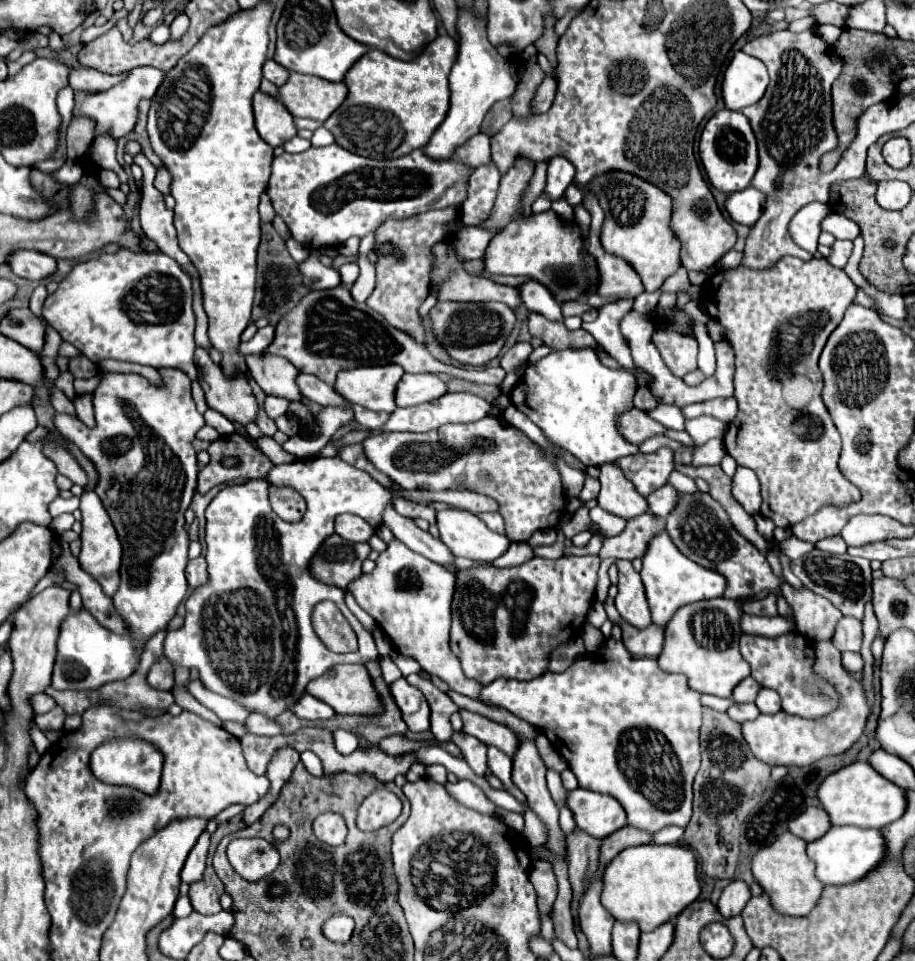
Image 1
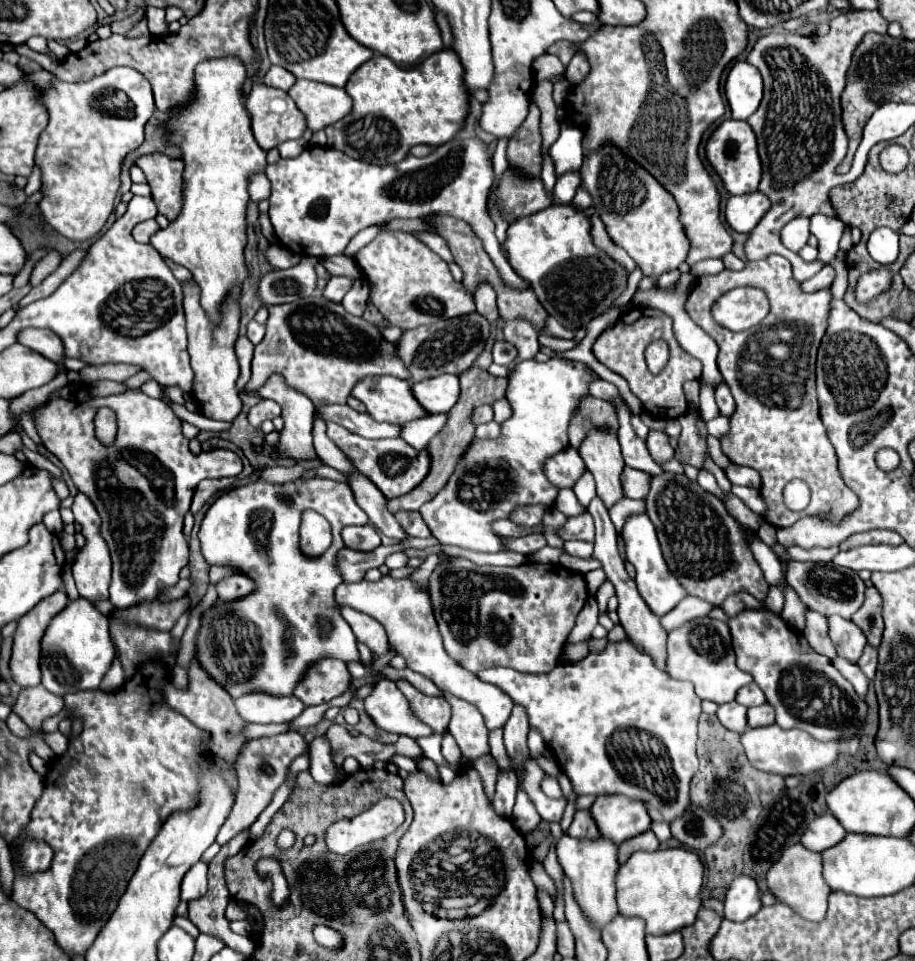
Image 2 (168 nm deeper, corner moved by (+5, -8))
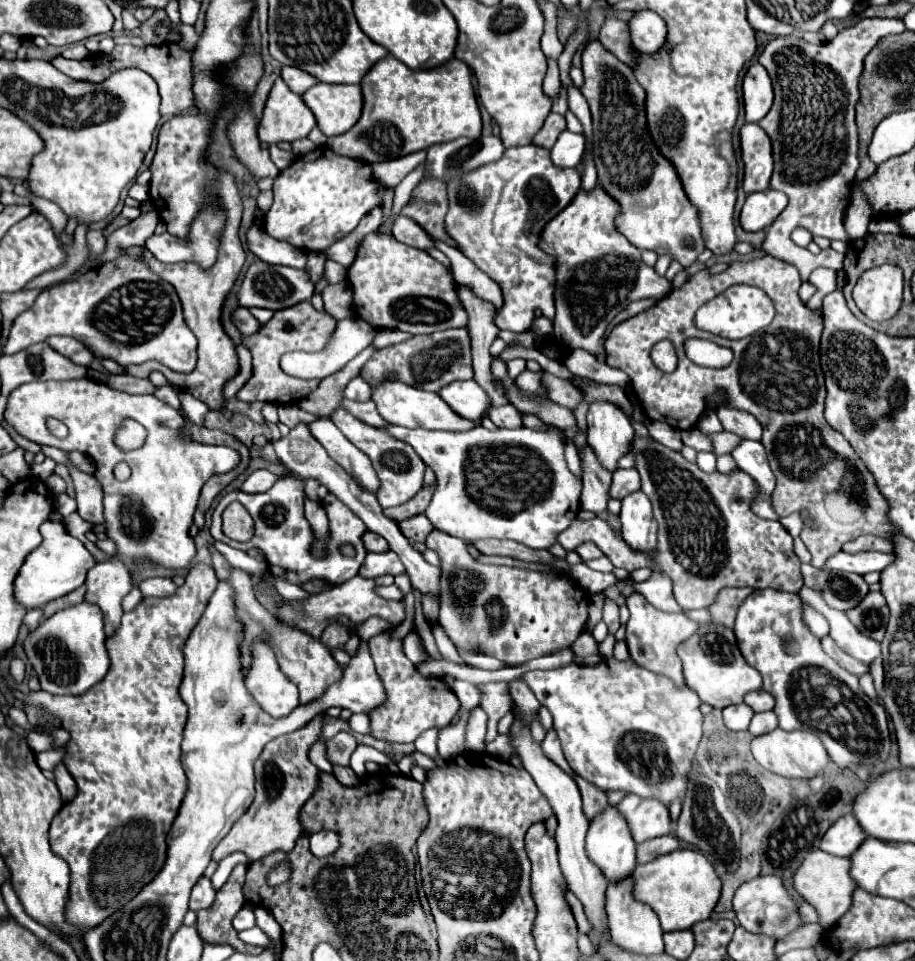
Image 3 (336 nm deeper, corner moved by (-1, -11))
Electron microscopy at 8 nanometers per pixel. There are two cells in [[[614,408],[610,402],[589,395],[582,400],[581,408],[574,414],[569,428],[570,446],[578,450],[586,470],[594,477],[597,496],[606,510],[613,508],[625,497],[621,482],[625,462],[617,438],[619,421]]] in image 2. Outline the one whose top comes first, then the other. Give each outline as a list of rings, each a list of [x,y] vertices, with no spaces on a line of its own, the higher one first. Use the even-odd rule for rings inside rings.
[[[589,395],[581,402],[581,408],[571,421],[569,428],[570,446],[578,450],[582,442],[593,431],[617,432],[619,429],[615,407],[607,401],[602,401]]]
[[[593,431],[578,448],[586,470],[594,477],[596,493],[606,510],[625,497],[621,473],[625,467],[617,432]]]

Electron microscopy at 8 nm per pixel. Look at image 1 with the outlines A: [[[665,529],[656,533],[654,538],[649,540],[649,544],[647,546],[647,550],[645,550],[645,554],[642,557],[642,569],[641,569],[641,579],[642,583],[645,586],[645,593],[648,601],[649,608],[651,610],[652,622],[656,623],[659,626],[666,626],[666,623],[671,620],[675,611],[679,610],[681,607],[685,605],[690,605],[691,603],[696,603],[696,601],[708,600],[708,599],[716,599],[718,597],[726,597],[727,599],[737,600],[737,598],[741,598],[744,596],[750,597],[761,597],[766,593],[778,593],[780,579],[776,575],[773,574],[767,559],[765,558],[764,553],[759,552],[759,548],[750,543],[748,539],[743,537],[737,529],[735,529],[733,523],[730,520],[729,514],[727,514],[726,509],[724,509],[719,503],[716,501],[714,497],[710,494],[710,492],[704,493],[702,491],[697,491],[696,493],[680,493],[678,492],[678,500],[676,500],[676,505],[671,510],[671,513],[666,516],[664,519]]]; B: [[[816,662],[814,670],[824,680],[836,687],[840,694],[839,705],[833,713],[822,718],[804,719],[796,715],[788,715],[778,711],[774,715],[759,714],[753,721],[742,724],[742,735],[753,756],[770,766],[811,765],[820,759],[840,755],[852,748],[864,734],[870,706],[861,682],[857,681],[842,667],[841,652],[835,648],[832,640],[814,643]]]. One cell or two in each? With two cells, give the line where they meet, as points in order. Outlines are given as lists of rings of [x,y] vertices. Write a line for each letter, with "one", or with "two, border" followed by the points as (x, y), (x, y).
A: two, border (664, 530), (687, 557), (713, 569), (725, 579), (724, 596)
B: one

